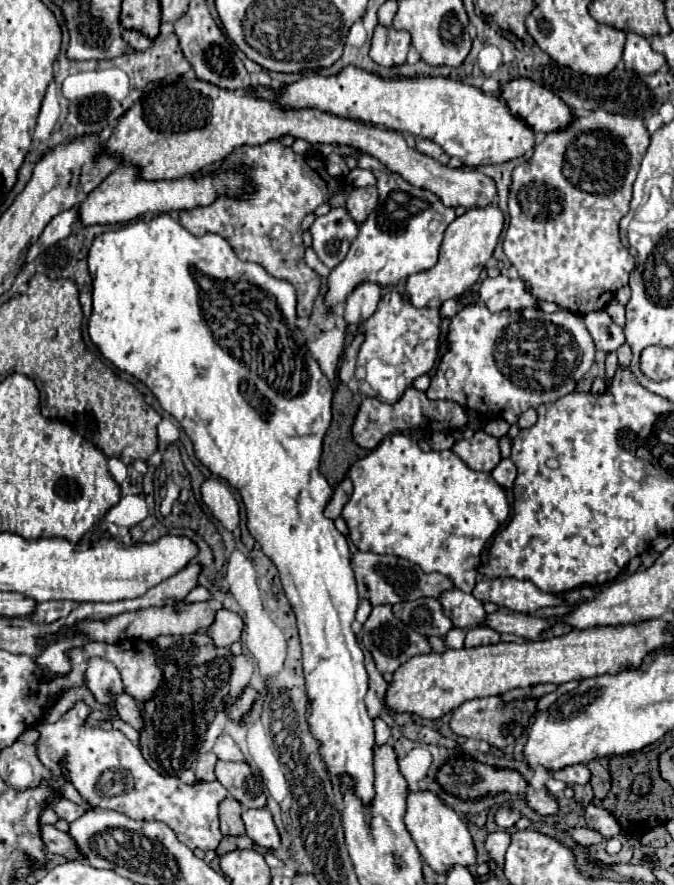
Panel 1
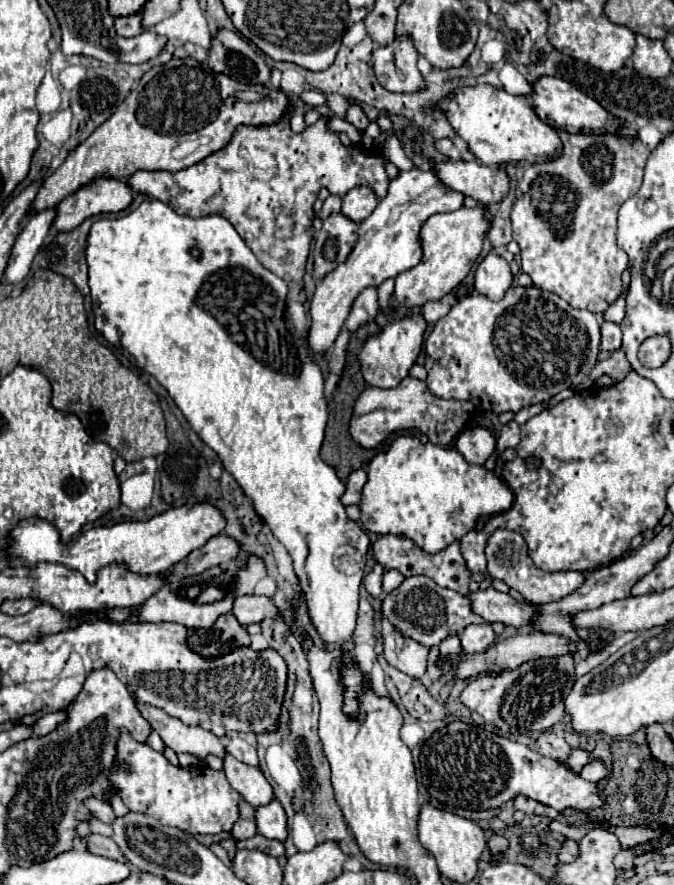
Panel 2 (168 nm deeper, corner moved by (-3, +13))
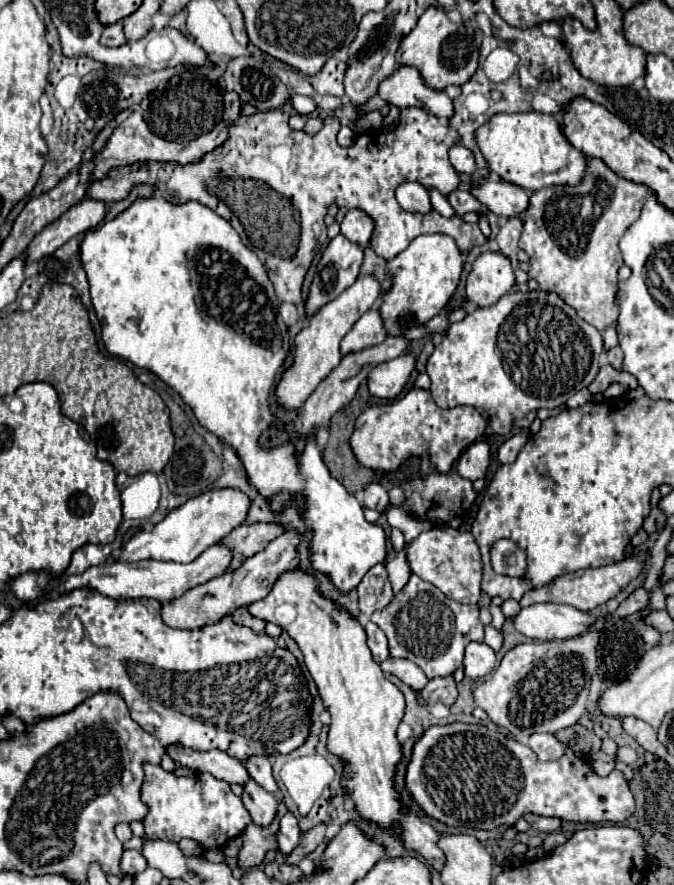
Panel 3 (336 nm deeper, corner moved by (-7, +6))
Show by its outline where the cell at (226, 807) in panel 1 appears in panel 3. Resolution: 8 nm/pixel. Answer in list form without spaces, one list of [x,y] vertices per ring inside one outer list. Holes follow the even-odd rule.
[[[277,818],[273,820],[271,826],[263,828],[257,824],[249,824],[243,832],[241,832],[241,840],[243,840],[243,848],[239,852],[239,866],[251,868],[263,862],[265,854],[269,850],[275,850],[275,830],[279,828]],[[273,836],[273,838],[271,838]]]

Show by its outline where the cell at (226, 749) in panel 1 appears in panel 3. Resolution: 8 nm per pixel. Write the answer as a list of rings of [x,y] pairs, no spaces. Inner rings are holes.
[[[251,756],[251,758],[247,758],[245,768],[247,768],[249,776],[257,784],[261,784],[267,792],[277,792],[279,790],[275,780],[273,780],[273,774],[271,774],[271,764],[269,764],[269,760],[265,756]]]

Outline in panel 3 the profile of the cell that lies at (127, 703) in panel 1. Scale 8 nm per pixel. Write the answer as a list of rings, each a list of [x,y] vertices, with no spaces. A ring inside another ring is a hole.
[[[169,744],[167,754],[175,762],[181,762],[183,766],[195,772],[209,772],[215,778],[225,780],[229,784],[243,784],[249,778],[243,762],[239,762],[237,758],[231,758],[227,752],[221,752],[221,750],[199,752],[199,750],[185,748],[181,744]]]

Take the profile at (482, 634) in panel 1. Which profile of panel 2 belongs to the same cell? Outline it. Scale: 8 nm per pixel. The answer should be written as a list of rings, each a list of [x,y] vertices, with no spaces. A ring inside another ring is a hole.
[[[469,625],[461,635],[461,647],[467,655],[485,651],[495,641],[491,625]]]

